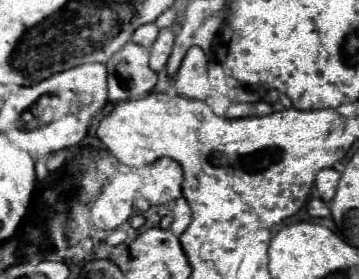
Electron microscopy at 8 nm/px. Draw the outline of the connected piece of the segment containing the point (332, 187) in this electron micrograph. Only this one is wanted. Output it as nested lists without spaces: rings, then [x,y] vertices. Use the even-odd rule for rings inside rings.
[[[323,168],[319,170],[317,174],[317,180],[315,180],[315,188],[321,196],[323,202],[331,202],[335,192],[337,192],[337,182],[339,182],[339,172],[335,168]]]

